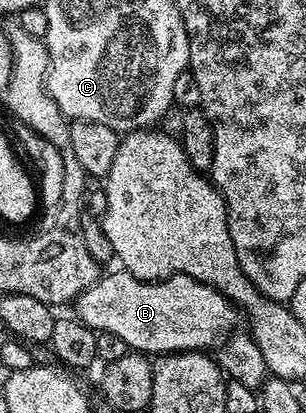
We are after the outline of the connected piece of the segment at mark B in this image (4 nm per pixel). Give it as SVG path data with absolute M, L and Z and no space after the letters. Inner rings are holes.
M116 269L113 275L101 274L100 279L94 285L90 285L90 289L86 289L75 299L75 307L75 318L84 322L92 331L114 333L117 337L122 337L122 341L126 341L129 349L147 353L152 357L171 355L174 351L207 352L223 344L224 340L233 334L235 327L232 326L236 323L236 315L238 319L237 308L225 295L204 283L199 283L189 275L174 275L171 279L163 281L149 281L134 277L123 269Z

